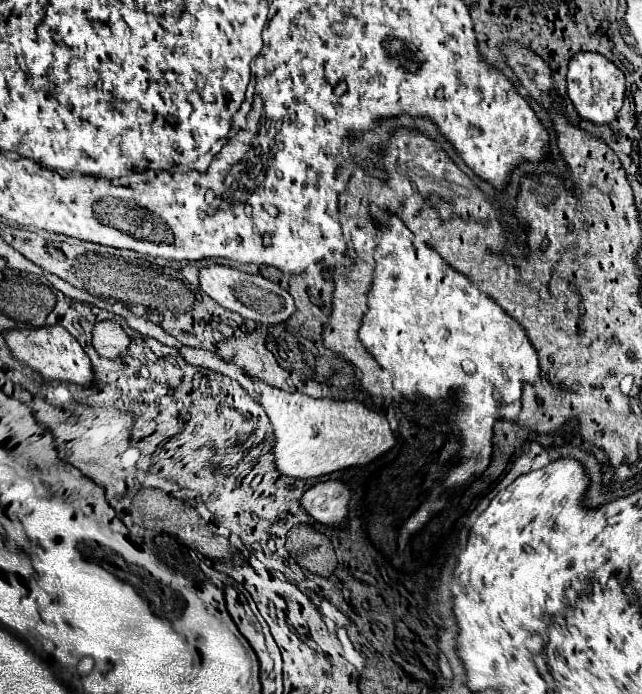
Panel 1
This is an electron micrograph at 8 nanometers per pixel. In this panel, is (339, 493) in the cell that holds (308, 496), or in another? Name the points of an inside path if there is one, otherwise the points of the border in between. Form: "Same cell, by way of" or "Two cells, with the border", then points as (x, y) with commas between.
Same cell, by way of (323, 490)

